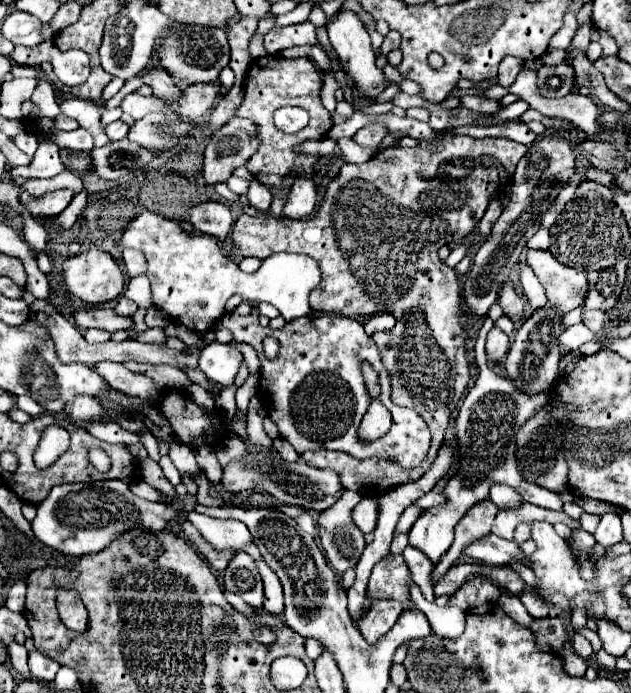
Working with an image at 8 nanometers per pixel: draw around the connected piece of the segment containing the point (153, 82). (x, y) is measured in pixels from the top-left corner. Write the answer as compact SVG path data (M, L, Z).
M151 68L141 78L145 84L149 84L153 88L153 96L157 96L157 98L173 98L175 100L175 96L177 98L181 96L181 90L173 84L171 76L161 68Z

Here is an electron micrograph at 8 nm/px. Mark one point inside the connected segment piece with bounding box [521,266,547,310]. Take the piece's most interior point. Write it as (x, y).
(531, 287)

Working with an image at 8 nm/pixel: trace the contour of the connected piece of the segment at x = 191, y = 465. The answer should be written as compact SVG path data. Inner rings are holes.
M171 442L169 456L171 456L171 460L173 460L173 464L177 466L179 472L187 472L187 474L193 474L193 476L205 474L205 472L201 470L201 466L197 464L197 460L195 460L195 456L193 456L193 452L191 452L189 446Z

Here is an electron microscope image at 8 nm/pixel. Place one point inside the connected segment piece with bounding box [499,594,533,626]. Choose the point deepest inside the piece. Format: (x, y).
(511, 605)

